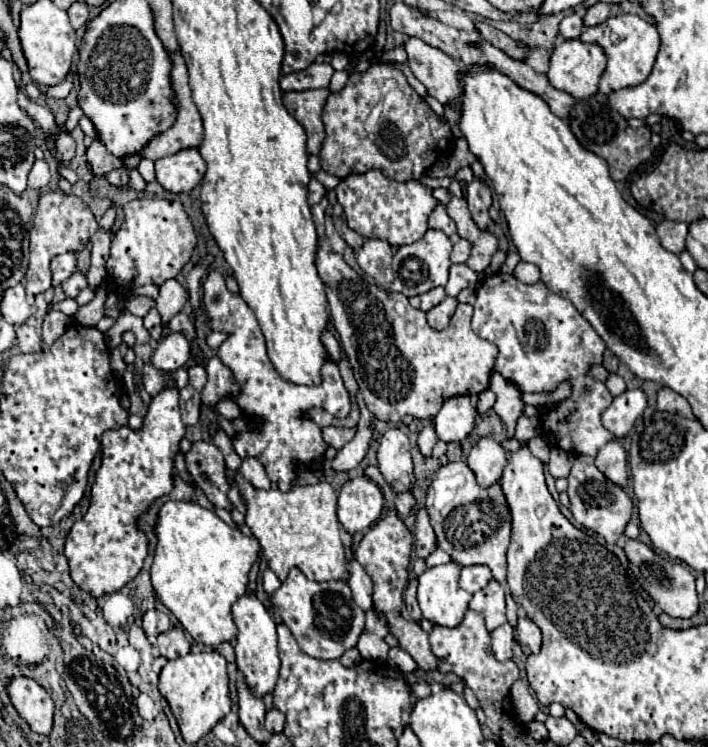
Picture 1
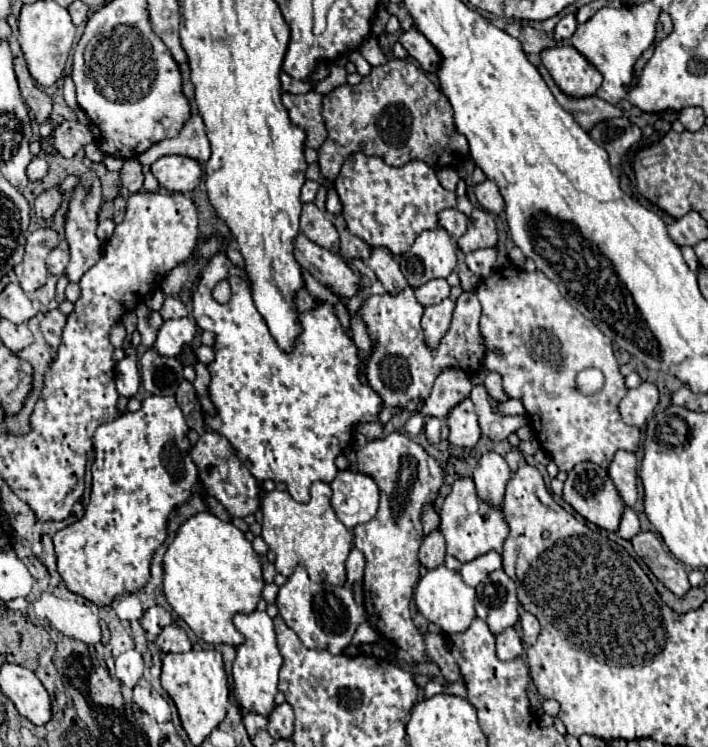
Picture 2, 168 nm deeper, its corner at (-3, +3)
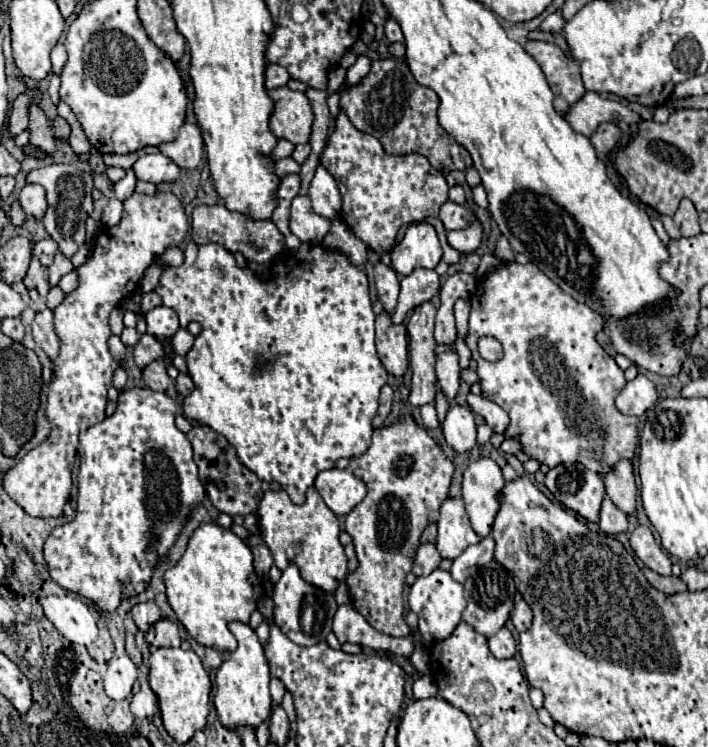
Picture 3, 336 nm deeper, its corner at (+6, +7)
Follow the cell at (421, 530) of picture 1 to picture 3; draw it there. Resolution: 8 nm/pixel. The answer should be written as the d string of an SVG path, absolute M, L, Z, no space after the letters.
M424 542L424 544L420 544L418 550L416 550L414 564L412 564L412 572L414 572L416 576L426 576L426 574L430 574L432 570L438 568L440 560L442 560L442 558L440 558L436 546L430 544L430 542Z

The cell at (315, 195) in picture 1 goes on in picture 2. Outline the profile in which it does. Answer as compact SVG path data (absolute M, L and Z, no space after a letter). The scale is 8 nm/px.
M307 180L307 182L303 184L303 188L301 188L299 200L301 200L301 202L313 202L313 200L315 200L315 194L317 194L317 188L319 188L319 182Z

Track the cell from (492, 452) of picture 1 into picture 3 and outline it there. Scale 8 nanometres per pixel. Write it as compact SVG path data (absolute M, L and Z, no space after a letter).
M484 456L476 462L470 462L464 470L464 482L462 482L462 498L466 504L466 512L470 516L472 528L480 536L488 536L492 530L494 516L498 512L498 492L504 486L502 470L500 466Z

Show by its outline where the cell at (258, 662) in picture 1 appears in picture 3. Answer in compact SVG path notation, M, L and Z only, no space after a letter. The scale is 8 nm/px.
M230 622L230 632L238 640L238 648L230 654L228 662L222 662L216 674L216 696L214 706L218 712L218 718L224 726L236 728L236 726L254 726L258 728L268 716L272 708L270 698L270 666L264 656L264 648L256 636L256 630L252 630L244 622Z

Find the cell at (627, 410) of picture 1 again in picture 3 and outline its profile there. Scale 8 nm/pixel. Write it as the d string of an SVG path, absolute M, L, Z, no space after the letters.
M638 374L616 396L616 408L626 416L642 416L656 404L656 398L658 394L654 384L646 376Z

